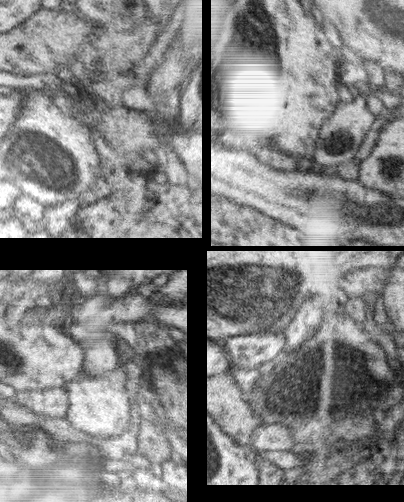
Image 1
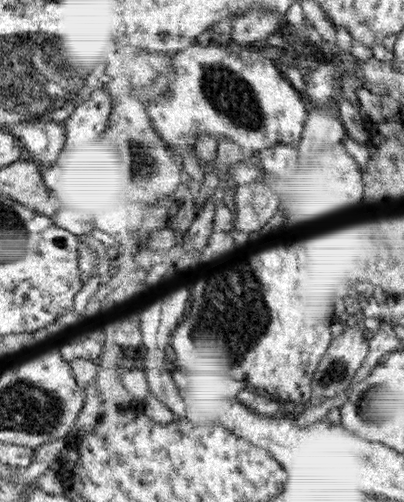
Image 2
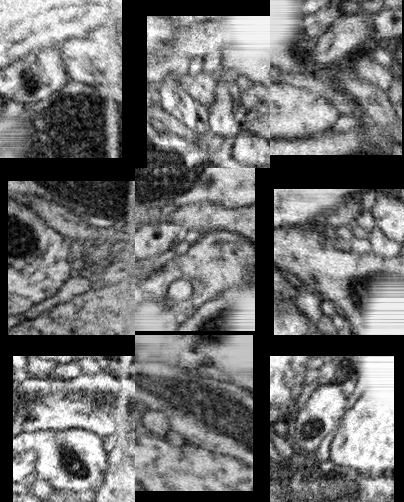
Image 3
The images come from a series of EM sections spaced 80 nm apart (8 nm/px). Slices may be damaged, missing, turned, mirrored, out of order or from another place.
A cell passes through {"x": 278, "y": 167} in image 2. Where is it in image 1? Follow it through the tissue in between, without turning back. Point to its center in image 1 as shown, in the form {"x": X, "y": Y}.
{"x": 50, "y": 403}

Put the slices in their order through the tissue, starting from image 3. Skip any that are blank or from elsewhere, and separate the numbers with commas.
3, 1, 2

